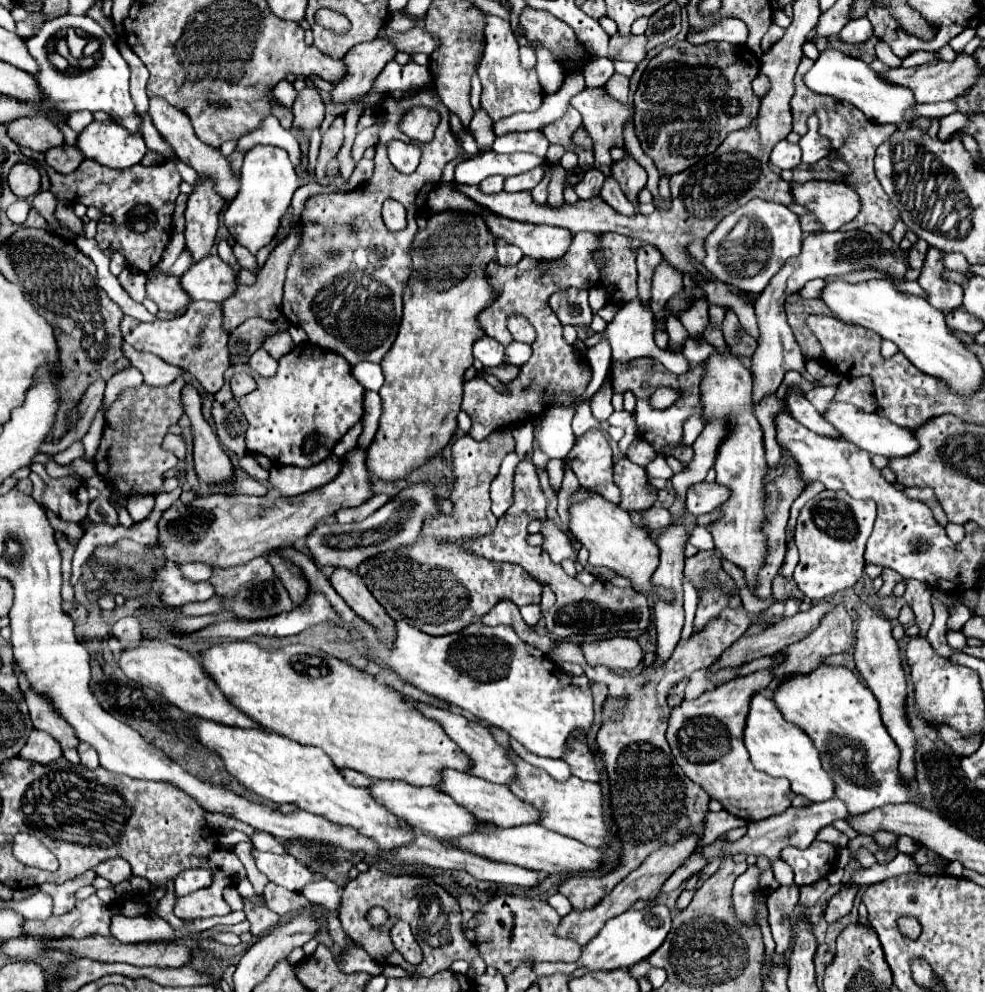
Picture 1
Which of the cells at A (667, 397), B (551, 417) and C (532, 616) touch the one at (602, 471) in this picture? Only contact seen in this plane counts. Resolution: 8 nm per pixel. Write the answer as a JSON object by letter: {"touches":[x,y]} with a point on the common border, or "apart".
{"A":"apart","B":{"touches":[570,450]},"C":"apart"}

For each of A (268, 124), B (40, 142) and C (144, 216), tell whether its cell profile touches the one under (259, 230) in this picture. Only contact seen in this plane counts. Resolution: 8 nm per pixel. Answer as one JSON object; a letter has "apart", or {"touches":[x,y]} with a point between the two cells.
{"A":{"touches":[275,146]},"B":"apart","C":"apart"}

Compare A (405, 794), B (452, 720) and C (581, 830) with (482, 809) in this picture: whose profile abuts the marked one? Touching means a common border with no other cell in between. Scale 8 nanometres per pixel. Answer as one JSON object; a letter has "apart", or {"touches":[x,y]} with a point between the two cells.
{"A":{"touches":[459,804]},"B":{"touches":[485,779]},"C":{"touches":[525,802]}}

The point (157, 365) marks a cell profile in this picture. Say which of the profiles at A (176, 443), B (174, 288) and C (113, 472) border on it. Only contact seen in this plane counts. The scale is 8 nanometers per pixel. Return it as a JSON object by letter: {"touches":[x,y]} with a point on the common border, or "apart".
{"A":"apart","B":"apart","C":{"touches":[163,385]}}

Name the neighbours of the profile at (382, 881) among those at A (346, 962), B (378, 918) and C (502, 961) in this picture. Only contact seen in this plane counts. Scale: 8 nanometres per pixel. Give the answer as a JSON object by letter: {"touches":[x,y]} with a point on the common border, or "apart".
{"A":{"touches":[371,957]},"B":{"touches":[380,907]},"C":{"touches":[480,955]}}

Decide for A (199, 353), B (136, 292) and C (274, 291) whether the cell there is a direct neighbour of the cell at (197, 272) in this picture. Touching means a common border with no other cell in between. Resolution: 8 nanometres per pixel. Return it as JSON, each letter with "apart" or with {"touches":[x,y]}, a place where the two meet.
{"A":{"touches":[206,300]},"B":"apart","C":{"touches":[230,295]}}

